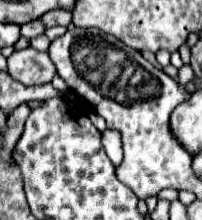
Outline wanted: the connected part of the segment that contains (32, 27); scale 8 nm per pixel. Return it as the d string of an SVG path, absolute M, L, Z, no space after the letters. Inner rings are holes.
M33 20L33 22L27 22L27 24L21 26L21 36L35 38L35 36L41 34L41 30L43 30L43 22L41 20Z

